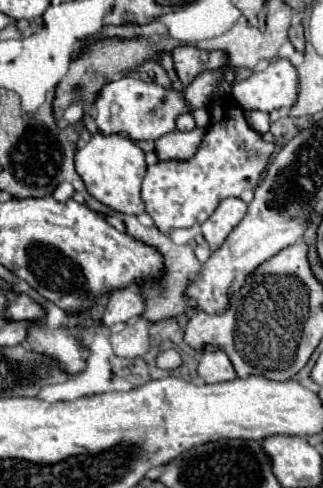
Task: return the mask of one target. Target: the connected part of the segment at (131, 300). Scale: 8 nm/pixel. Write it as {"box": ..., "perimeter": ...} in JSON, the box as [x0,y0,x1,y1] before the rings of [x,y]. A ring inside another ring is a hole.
{"box":[102,287,144,327],"perimeter":[[[126,287],[110,295],[110,301],[102,315],[102,323],[106,327],[112,327],[116,323],[126,323],[132,317],[140,317],[142,311],[144,311],[144,297],[140,289]]]}

